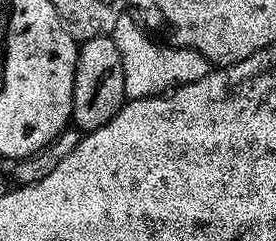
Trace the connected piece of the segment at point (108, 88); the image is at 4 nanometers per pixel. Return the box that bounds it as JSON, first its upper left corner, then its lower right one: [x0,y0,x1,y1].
[71,34,126,132]

